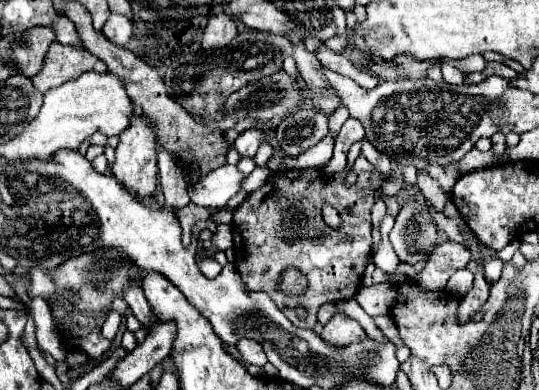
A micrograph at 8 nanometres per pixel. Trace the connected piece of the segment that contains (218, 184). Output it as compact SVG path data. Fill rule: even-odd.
M221 166L213 170L209 176L201 178L193 188L187 188L189 198L197 206L205 208L223 208L233 196L239 194L245 176L237 170L237 166Z

